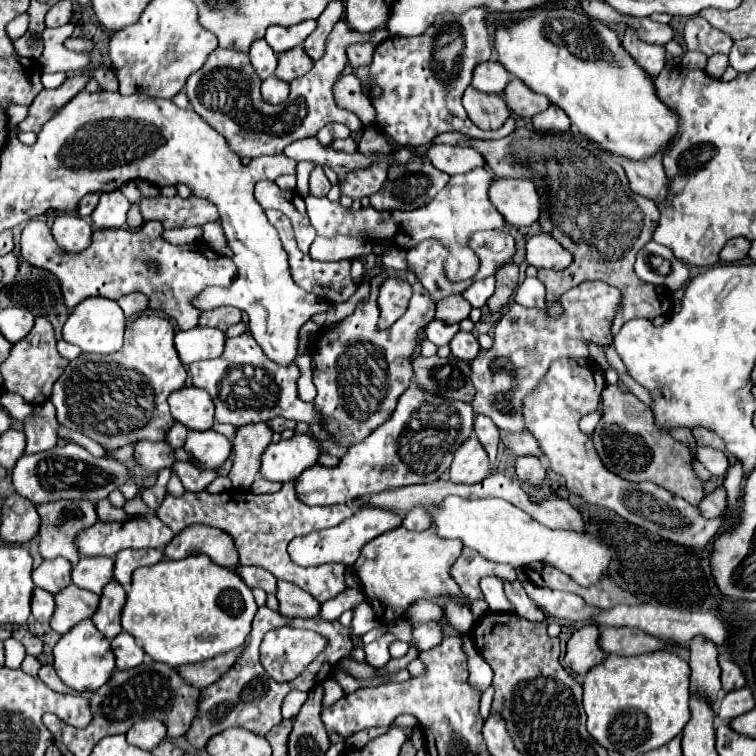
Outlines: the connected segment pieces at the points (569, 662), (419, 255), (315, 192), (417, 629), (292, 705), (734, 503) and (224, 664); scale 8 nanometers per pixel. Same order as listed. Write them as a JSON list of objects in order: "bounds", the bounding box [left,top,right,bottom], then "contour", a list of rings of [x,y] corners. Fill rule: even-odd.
[{"bounds":[564,624,606,674],"contour":[[[584,624],[568,640],[564,662],[576,674],[586,674],[592,666],[596,666],[604,660],[606,654],[598,646],[598,636],[600,636],[598,624]]]},{"bounds":[406,240,464,304],"contour":[[[426,240],[426,242],[418,244],[416,248],[408,250],[408,254],[406,254],[406,262],[408,262],[406,270],[416,274],[418,282],[430,292],[432,302],[436,302],[436,304],[452,294],[464,292],[462,284],[452,284],[444,276],[444,270],[442,270],[444,258],[446,258],[446,248],[442,248],[434,240]]]},{"bounds":[310,166,332,196],"contour":[[[316,166],[310,174],[310,194],[312,196],[326,196],[330,192],[330,188],[332,188],[332,184],[326,178],[324,170],[320,166]]]},{"bounds":[412,622,444,652],"contour":[[[426,622],[426,624],[412,624],[412,636],[414,636],[414,644],[416,648],[422,652],[422,650],[428,650],[428,648],[434,648],[442,642],[444,634],[442,634],[442,624],[438,622]]]},{"bounds":[282,690,308,718],"contour":[[[298,690],[290,692],[290,694],[286,696],[284,704],[282,704],[282,716],[284,716],[284,718],[296,716],[296,714],[298,714],[298,710],[300,710],[300,706],[306,702],[306,698],[308,698],[308,694],[306,694],[306,692],[298,692]]]},{"bounds":[724,460,744,508],"contour":[[[738,460],[734,466],[730,466],[728,476],[724,480],[724,488],[728,492],[728,504],[732,508],[738,508],[738,498],[740,498],[740,490],[742,490],[742,478],[744,478],[744,470],[742,470],[742,464]]]},{"bounds":[174,648,242,688],"contour":[[[236,648],[236,652],[228,652],[224,656],[214,656],[212,660],[204,660],[200,664],[186,664],[186,666],[174,668],[174,670],[188,684],[192,684],[196,688],[206,688],[206,686],[214,684],[234,664],[234,660],[240,654],[242,654],[242,648]]]}]

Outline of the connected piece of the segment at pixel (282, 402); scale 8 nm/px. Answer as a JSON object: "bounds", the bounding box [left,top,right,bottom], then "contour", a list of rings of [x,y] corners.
{"bounds":[190,332,322,428],"contour":[[[244,332],[238,338],[228,338],[226,350],[220,358],[194,362],[190,368],[192,384],[204,388],[212,396],[212,402],[216,404],[216,422],[220,424],[234,424],[240,428],[246,424],[268,422],[276,416],[306,424],[320,424],[322,420],[322,414],[312,402],[302,402],[298,398],[296,380],[300,378],[300,368],[296,362],[292,362],[290,368],[284,368],[268,360],[250,332]]]}

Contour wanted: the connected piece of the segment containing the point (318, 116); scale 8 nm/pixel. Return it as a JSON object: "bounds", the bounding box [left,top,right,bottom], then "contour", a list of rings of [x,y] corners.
{"bounds":[186,18,388,158],"contour":[[[340,18],[336,22],[336,28],[332,28],[332,36],[328,36],[324,56],[312,64],[312,70],[308,74],[292,82],[288,104],[280,104],[280,106],[266,104],[260,96],[262,80],[256,76],[256,70],[252,68],[250,58],[242,52],[224,50],[224,48],[216,48],[212,56],[208,56],[204,68],[188,76],[186,94],[192,108],[228,140],[230,148],[236,154],[242,154],[246,158],[252,158],[252,154],[282,154],[286,144],[292,144],[294,140],[300,140],[300,138],[316,136],[318,130],[330,122],[342,122],[352,132],[358,132],[364,128],[364,124],[354,112],[340,108],[336,104],[332,88],[342,76],[344,66],[348,64],[346,48],[350,44],[364,44],[368,40],[376,40],[376,46],[378,46],[386,38],[388,38],[386,30],[366,32],[366,34],[352,32],[352,28],[348,28],[348,22]]]}

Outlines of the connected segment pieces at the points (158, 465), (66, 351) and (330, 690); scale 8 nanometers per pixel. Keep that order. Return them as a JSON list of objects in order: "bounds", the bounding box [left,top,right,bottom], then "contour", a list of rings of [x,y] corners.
[{"bounds":[134,440,176,472],"contour":[[[138,440],[134,444],[134,460],[144,470],[158,472],[164,468],[172,468],[172,464],[176,462],[176,456],[174,456],[174,448],[166,440],[162,442]]]},{"bounds":[58,340,82,362],"contour":[[[60,340],[58,342],[58,352],[60,352],[60,356],[62,358],[66,358],[68,362],[70,360],[74,360],[74,358],[78,358],[82,352],[80,352],[80,348],[76,348],[76,346],[72,346],[72,344],[68,344],[68,342],[64,342],[64,340]]]},{"bounds":[322,676,344,706],"contour":[[[330,676],[322,686],[324,686],[324,706],[332,706],[336,700],[340,700],[340,698],[344,696],[342,686],[340,686],[338,680],[332,678],[332,676]]]}]

